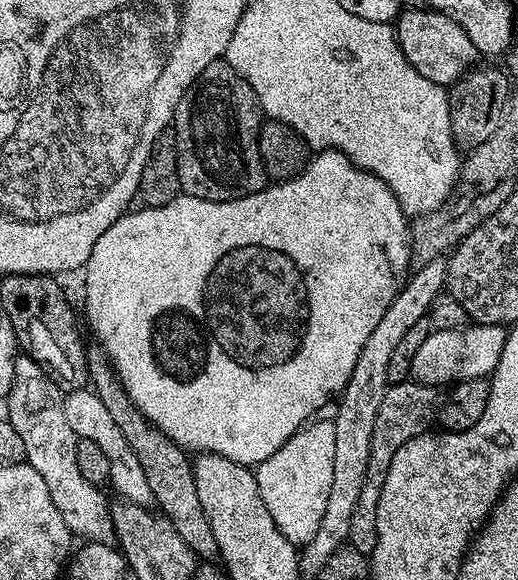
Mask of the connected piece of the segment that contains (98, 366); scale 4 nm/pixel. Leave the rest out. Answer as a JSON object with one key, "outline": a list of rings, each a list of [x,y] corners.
{"outline":[[[90,346],[87,358],[89,360],[87,379],[88,382],[93,382],[90,383],[91,389],[99,397],[99,401],[107,405],[112,419],[119,424],[119,429],[123,429],[131,449],[135,449],[135,457],[139,457],[139,465],[143,465],[143,473],[151,485],[156,506],[160,508],[165,518],[171,521],[171,525],[175,525],[175,533],[179,533],[179,537],[187,541],[194,555],[202,560],[207,559],[205,561],[212,560],[209,558],[212,555],[214,558],[218,554],[215,533],[211,533],[211,521],[207,521],[207,513],[199,501],[199,493],[195,493],[195,477],[190,456],[185,448],[171,441],[167,433],[149,423],[147,417],[143,417],[140,409],[129,400],[121,388],[121,380],[117,378],[112,363],[100,346]]]}

